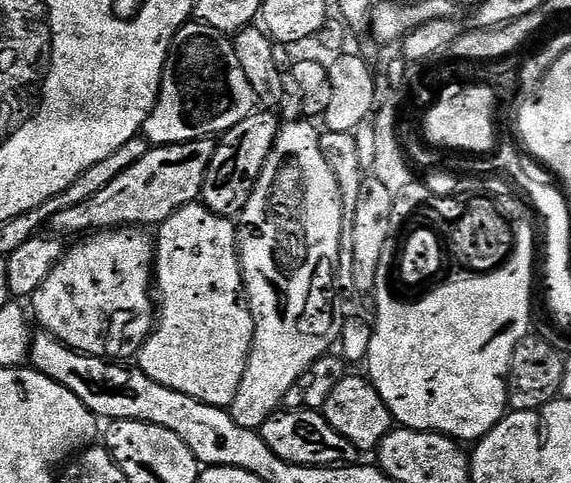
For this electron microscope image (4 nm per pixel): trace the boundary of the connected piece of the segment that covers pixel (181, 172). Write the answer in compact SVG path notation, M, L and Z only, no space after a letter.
M213 138L151 146L150 152L140 157L136 165L124 169L124 173L120 173L120 177L116 177L112 185L104 185L100 193L88 197L88 201L80 201L80 205L60 209L60 213L50 219L49 230L54 230L55 232L51 232L55 236L63 237L62 235L97 233L123 225L161 225L168 217L172 217L172 213L201 196L204 177L208 173L208 165L212 165L215 146Z

